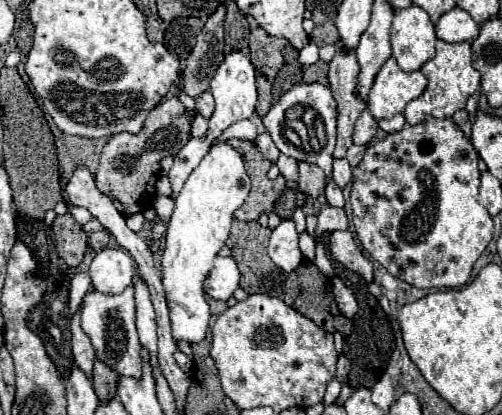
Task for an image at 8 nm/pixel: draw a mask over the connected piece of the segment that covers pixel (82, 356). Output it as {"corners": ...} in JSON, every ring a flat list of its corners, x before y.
{"corners":[[83,303,79,305,77,313,71,317,71,333,73,333,71,349,73,349,75,365,77,365,79,369,83,369,83,371,87,373,87,377,91,377,93,359,95,359,95,349,93,349,89,337,85,335,85,331,81,329,81,307,83,307]]}

